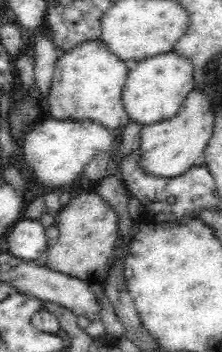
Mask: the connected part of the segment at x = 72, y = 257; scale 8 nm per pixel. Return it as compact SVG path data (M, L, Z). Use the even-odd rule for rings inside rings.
M83 192L75 197L71 197L69 203L56 213L55 223L59 230L58 242L48 246L45 250L45 260L40 261L40 263L50 270L62 272L62 274L67 274L87 283L98 281L99 276L104 271L104 266L110 260L110 256L112 256L117 246L119 238L117 233L117 212L98 193Z

